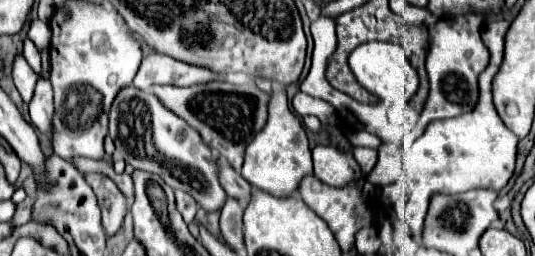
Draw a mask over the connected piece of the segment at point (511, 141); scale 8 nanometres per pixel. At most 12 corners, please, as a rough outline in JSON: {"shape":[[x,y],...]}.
{"shape":[[511,20],[481,30],[475,108],[431,122],[403,154],[403,220],[421,240],[433,194],[499,192],[519,138],[491,98]]}

